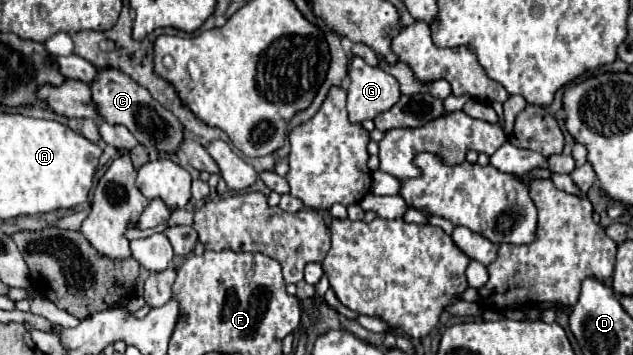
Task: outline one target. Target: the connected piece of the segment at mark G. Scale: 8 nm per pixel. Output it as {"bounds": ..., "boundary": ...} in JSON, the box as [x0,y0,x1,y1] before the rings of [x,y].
{"bounds":[348,57,400,123],"boundary":[[[352,57],[348,77],[348,115],[352,123],[374,119],[400,99],[400,83],[380,67],[364,63],[362,57]]]}

